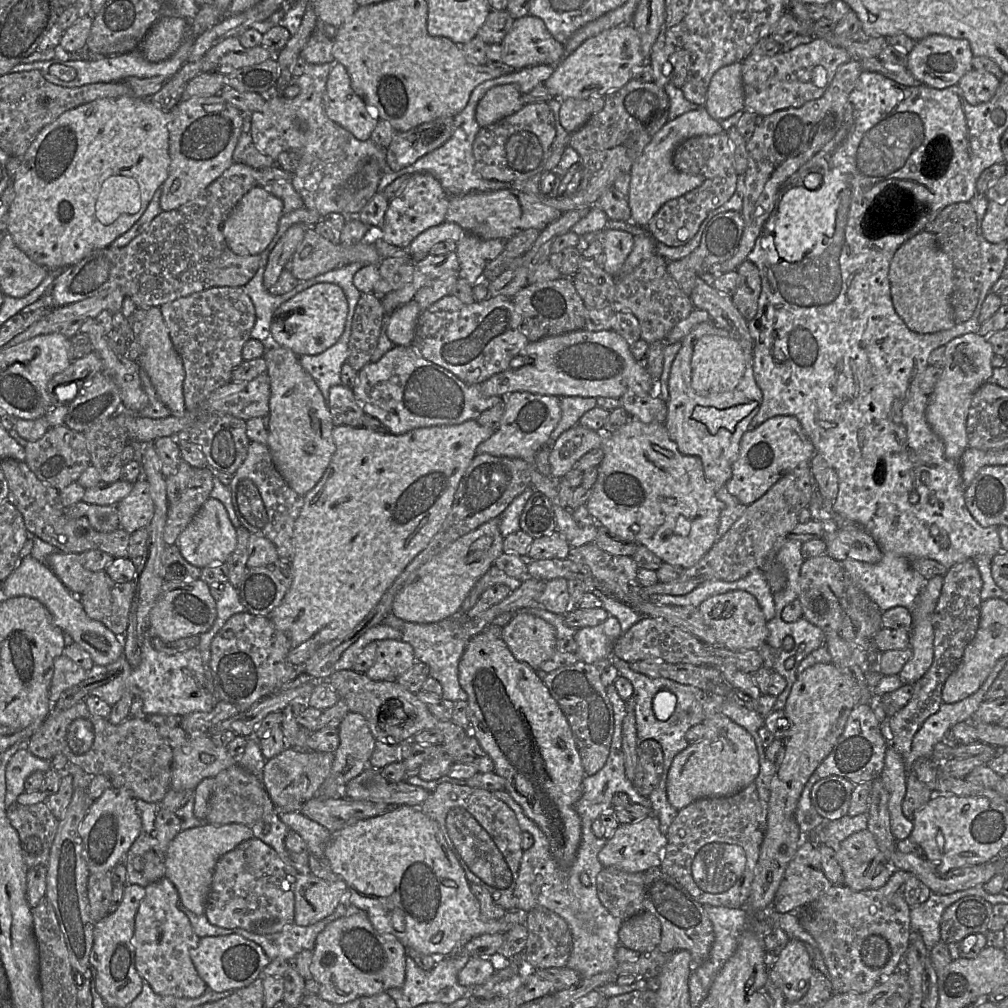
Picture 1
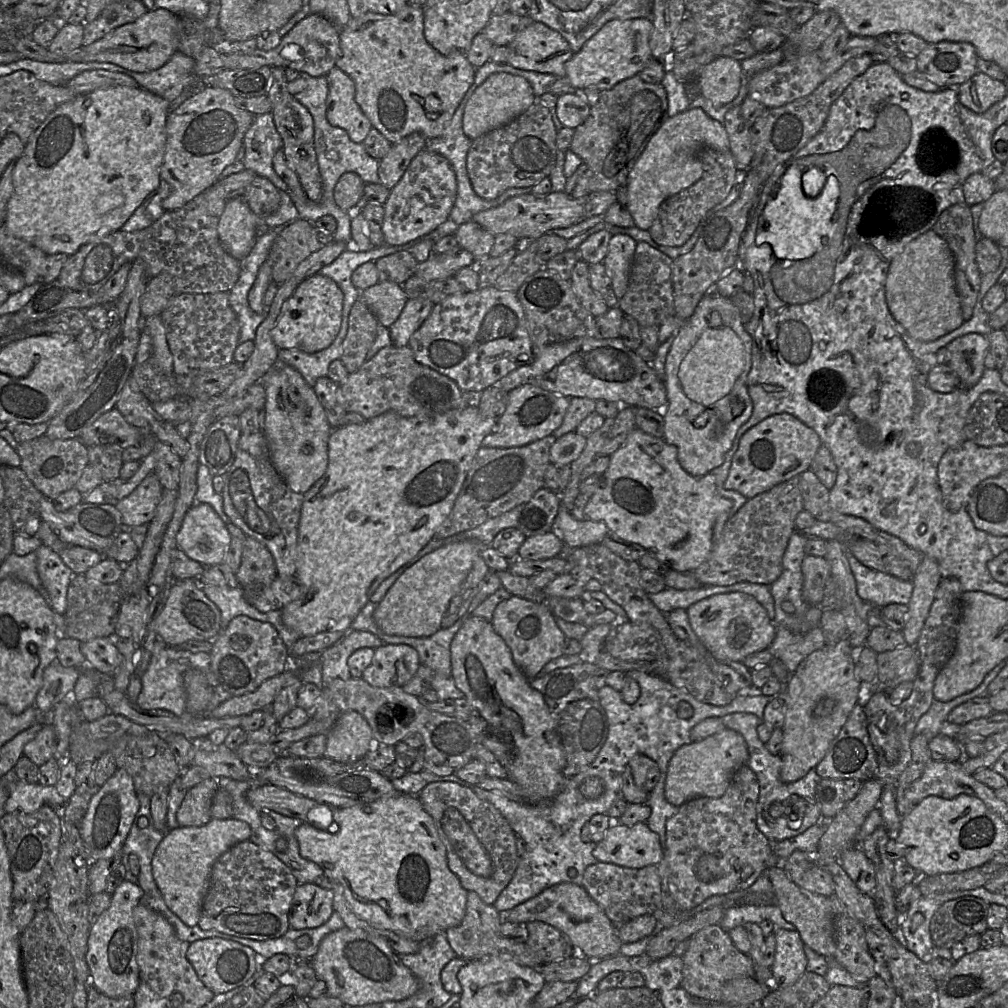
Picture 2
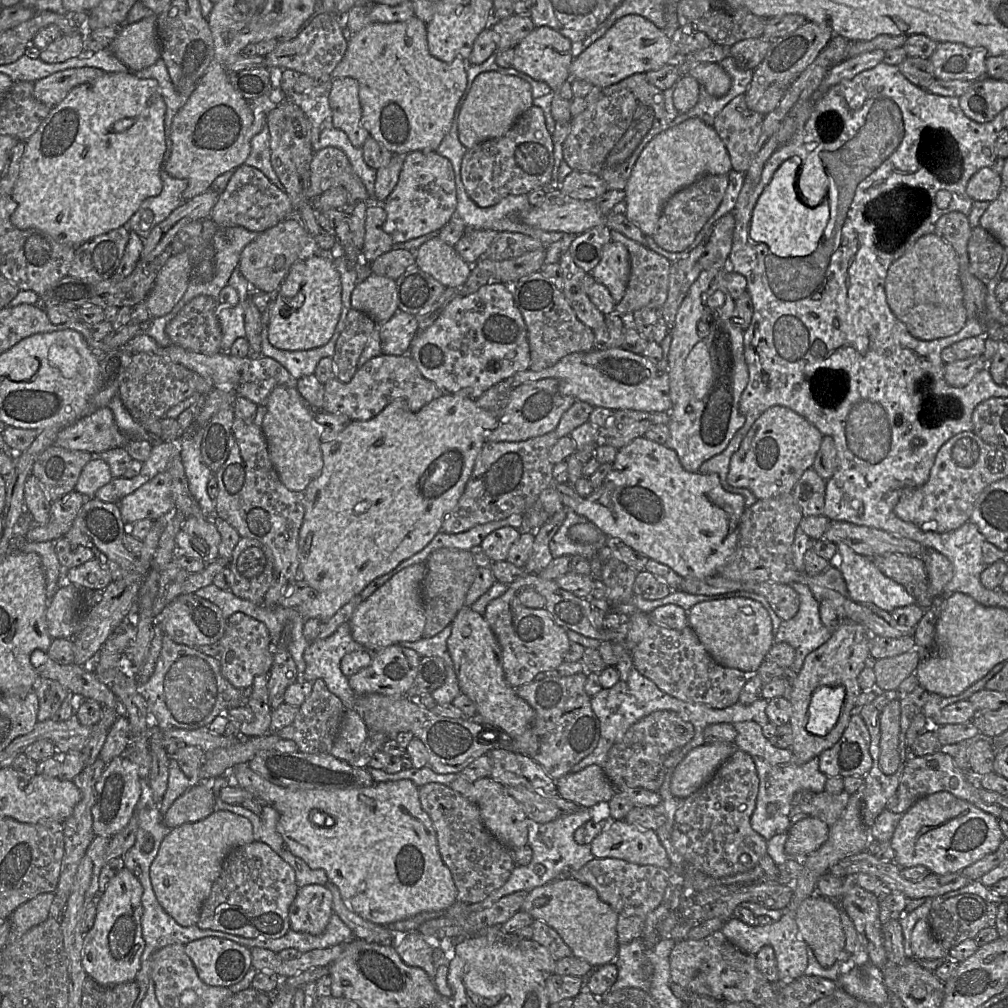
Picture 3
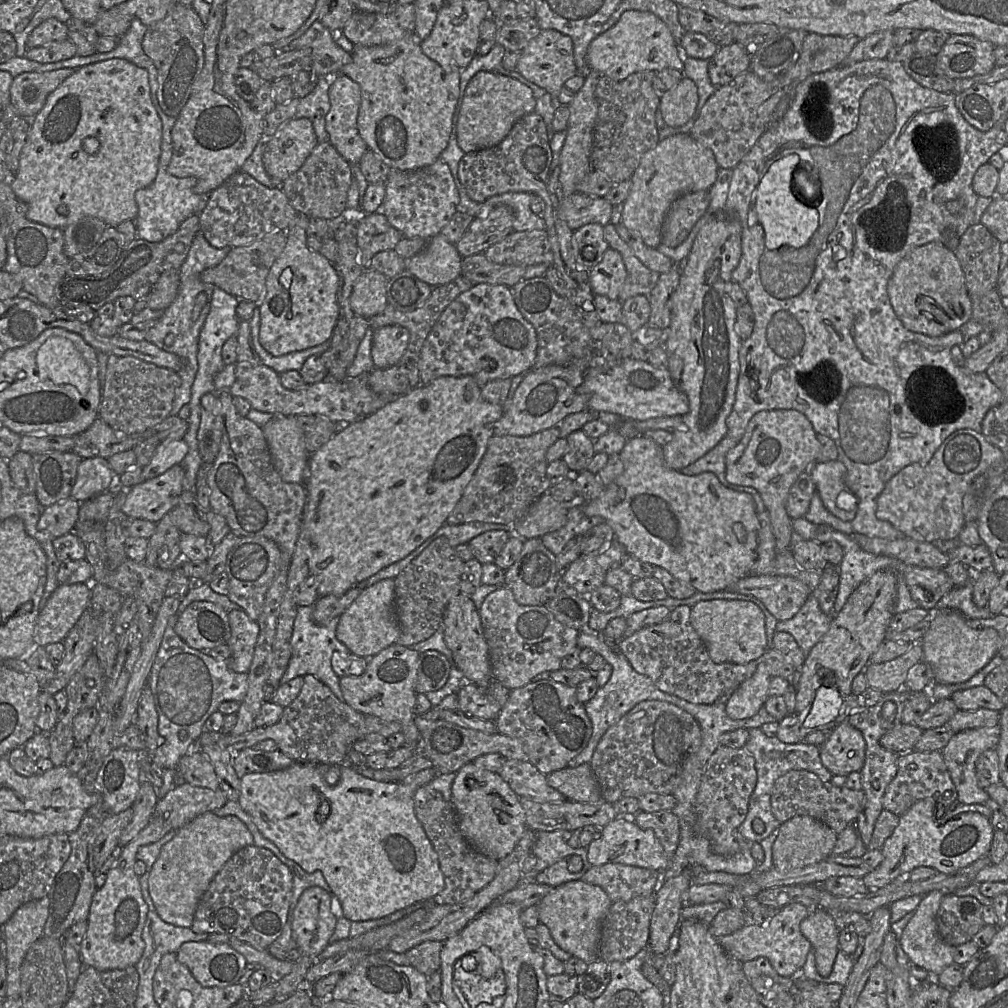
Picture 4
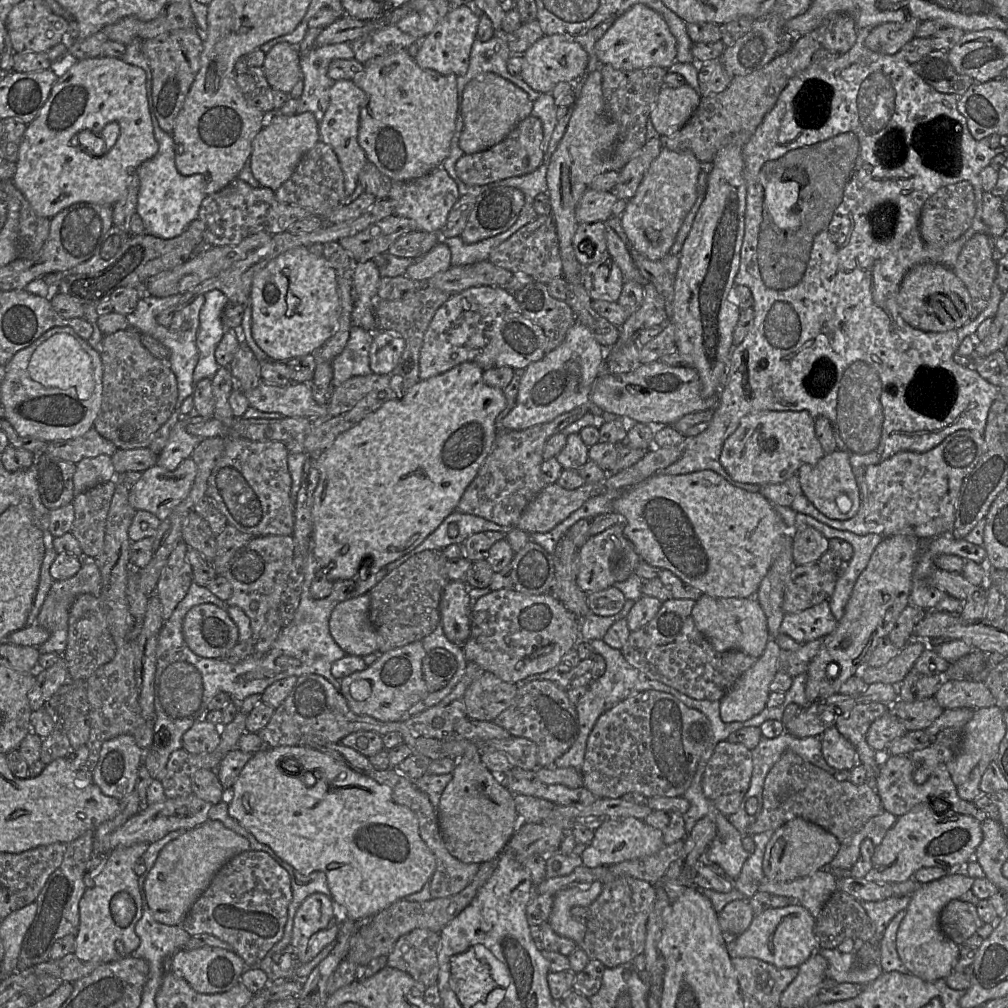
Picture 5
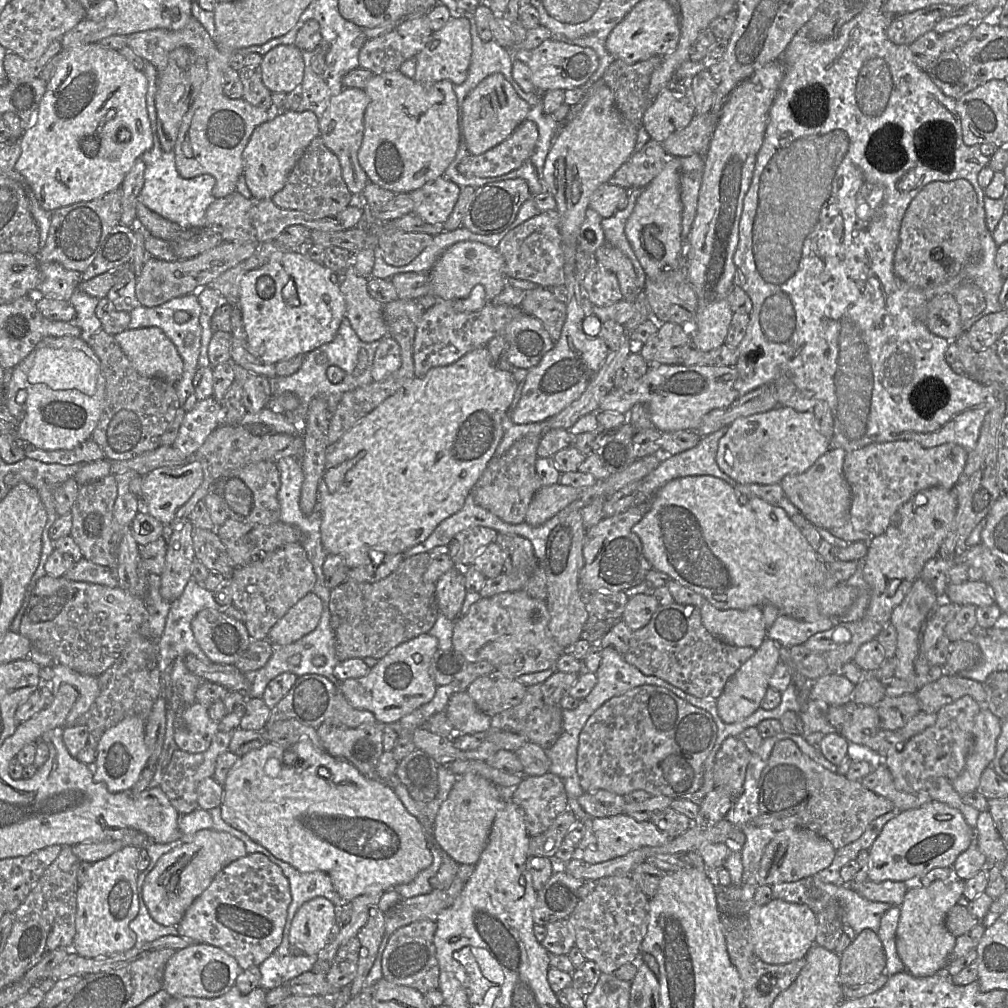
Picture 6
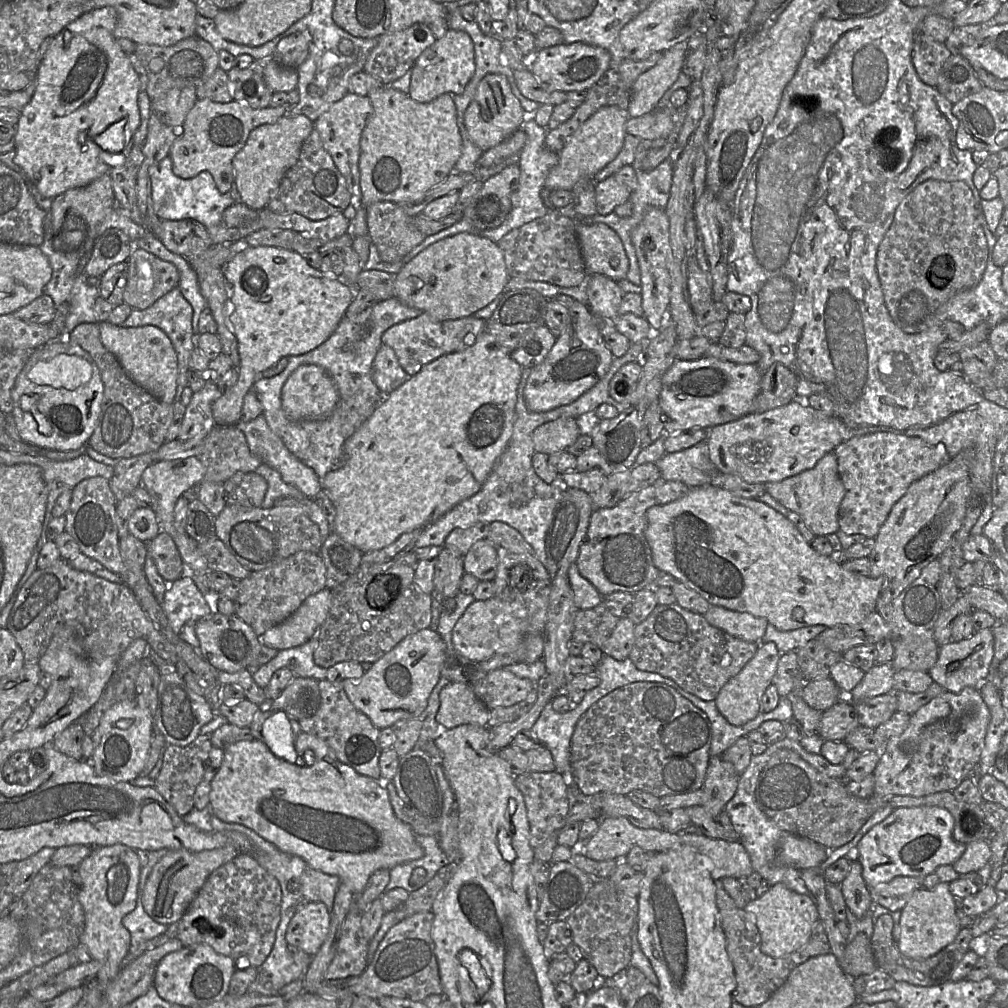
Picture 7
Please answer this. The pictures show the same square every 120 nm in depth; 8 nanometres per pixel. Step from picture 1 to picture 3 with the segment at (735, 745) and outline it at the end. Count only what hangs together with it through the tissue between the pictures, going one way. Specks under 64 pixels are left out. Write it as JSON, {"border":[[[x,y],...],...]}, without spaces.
{"border":[[[705,743],[692,749],[675,767],[671,793],[686,799],[707,783],[718,767],[737,749],[734,743]]]}

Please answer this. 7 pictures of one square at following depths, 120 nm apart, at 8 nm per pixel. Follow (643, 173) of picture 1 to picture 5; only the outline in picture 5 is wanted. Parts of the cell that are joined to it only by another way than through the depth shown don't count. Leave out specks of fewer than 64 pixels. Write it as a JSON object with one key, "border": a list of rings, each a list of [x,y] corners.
{"border":[[[662,147],[621,215],[622,228],[637,251],[651,260],[670,254],[677,233],[697,200],[698,177],[702,170],[703,165],[694,154]]]}

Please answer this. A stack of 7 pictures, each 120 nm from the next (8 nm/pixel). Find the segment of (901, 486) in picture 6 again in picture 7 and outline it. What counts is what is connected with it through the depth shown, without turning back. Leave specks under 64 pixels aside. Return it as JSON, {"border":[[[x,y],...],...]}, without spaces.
{"border":[[[873,432],[843,441],[834,450],[838,473],[845,487],[845,495],[838,511],[839,530],[847,535],[862,534],[875,538],[886,521],[893,505],[907,492],[909,486],[923,476],[947,464],[951,457],[943,444],[930,445],[916,436]]]}

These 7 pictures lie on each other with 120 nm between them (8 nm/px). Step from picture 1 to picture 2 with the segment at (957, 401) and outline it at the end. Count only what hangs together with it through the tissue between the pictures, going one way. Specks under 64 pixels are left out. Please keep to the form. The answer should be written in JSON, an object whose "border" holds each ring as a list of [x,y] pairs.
{"border":[[[968,333],[950,342],[947,346],[951,354],[948,365],[960,379],[960,387],[970,388],[977,384],[985,370],[985,355],[989,350],[986,335]]]}

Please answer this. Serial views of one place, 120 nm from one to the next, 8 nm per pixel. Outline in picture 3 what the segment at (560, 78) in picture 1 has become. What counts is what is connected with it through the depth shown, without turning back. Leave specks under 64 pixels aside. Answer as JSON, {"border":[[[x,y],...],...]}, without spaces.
{"border":[[[628,14],[618,19],[603,36],[573,59],[570,73],[572,78],[585,80],[593,86],[607,87],[635,73],[646,73],[673,63],[677,56],[665,31],[641,15]]]}

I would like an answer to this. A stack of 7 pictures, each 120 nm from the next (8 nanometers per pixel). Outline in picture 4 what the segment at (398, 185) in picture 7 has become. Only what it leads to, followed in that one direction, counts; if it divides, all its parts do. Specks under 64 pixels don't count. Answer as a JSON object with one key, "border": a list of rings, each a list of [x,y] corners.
{"border":[[[415,34],[378,46],[355,46],[351,53],[351,61],[343,66],[339,74],[344,74],[357,82],[362,92],[362,99],[358,114],[358,130],[368,149],[376,153],[389,167],[401,170],[413,170],[430,165],[440,159],[441,153],[448,145],[455,107],[459,97],[461,70],[447,72],[442,66],[428,58],[421,50],[421,41]]]}

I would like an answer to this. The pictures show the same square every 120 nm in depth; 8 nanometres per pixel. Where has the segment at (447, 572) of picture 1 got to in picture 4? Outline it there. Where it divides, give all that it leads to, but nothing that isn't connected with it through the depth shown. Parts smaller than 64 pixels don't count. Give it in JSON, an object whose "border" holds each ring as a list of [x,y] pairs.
{"border":[[[392,578],[381,580],[364,589],[358,598],[340,615],[336,637],[352,654],[370,659],[396,643],[400,626],[394,612],[395,582]]]}

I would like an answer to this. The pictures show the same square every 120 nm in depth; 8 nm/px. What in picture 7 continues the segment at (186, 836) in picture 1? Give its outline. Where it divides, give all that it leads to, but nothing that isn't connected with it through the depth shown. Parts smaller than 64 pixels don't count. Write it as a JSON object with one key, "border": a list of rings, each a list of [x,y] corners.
{"border":[[[232,845],[200,852],[168,851],[147,878],[142,898],[145,912],[157,923],[167,926],[178,923],[211,873],[238,855],[238,850]]]}

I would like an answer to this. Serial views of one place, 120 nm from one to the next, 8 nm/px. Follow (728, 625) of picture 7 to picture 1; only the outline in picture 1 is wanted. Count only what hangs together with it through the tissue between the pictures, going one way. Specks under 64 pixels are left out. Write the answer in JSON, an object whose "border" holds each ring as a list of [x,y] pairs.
{"border":[[[733,590],[704,600],[699,606],[705,622],[715,631],[718,643],[732,651],[757,650],[767,641],[767,620],[756,598],[744,590]]]}

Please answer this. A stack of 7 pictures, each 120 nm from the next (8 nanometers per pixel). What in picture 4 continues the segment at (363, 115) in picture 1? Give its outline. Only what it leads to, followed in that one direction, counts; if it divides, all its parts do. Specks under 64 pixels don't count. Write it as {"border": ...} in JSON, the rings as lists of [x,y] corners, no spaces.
{"border":[[[344,74],[331,80],[329,89],[330,110],[326,115],[325,128],[330,142],[350,164],[359,164],[368,150],[359,134],[358,114],[362,92],[357,82]]]}

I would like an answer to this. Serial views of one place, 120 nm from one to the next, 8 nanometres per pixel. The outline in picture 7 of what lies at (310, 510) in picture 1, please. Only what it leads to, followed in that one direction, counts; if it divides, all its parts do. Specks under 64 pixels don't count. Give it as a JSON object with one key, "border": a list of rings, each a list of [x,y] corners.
{"border":[[[484,330],[476,336],[475,342],[471,346],[433,360],[423,366],[417,374],[409,376],[396,390],[385,395],[373,414],[346,440],[344,444],[345,464],[339,469],[328,472],[322,481],[322,489],[326,492],[336,510],[332,532],[358,548],[363,554],[380,550],[395,542],[406,532],[428,527],[457,504],[478,492],[512,436],[516,420],[517,389],[522,377],[522,369],[512,359],[511,353],[496,345],[493,336]]]}

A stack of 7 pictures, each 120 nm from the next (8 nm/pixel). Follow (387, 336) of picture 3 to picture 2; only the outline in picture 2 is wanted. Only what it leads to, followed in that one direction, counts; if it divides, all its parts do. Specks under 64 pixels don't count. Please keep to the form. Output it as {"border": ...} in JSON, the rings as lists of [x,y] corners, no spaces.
{"border":[[[408,299],[398,319],[389,327],[392,345],[407,346],[410,337],[423,324],[434,305],[428,299]]]}

